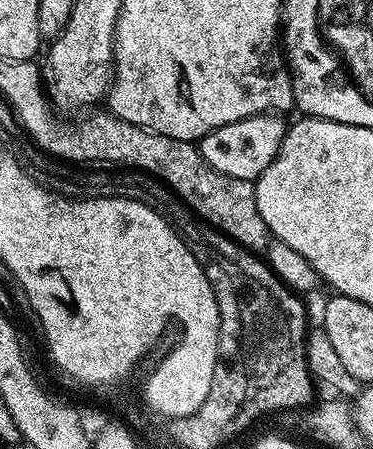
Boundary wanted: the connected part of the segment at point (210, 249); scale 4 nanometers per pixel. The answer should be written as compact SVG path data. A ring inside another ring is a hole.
M201 221L197 230L189 230L189 226L184 226L179 233L195 260L199 260L204 268L207 280L215 292L215 300L219 304L219 360L215 364L211 392L207 392L207 400L203 400L203 404L207 404L207 408L225 408L225 420L231 412L235 426L242 432L248 431L249 425L256 418L263 417L268 410L293 410L296 406L305 405L308 407L314 401L313 386L315 387L307 360L311 323L305 315L304 304L297 299L300 297L262 259L260 262L256 253L237 245L225 235L218 234L212 226Z

